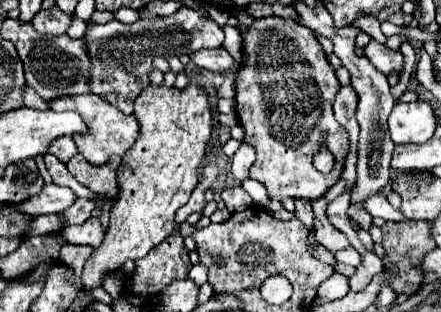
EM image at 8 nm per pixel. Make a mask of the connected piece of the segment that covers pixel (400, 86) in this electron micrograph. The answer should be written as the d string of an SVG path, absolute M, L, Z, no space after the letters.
M408 41L403 42L400 51L404 56L404 68L400 74L398 84L394 87L391 87L391 93L395 101L397 101L401 94L407 90L410 79L414 74L414 69L416 67L416 53Z

